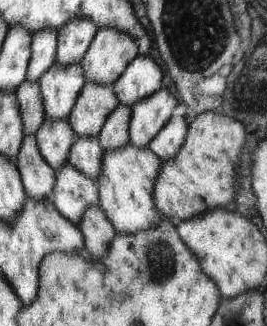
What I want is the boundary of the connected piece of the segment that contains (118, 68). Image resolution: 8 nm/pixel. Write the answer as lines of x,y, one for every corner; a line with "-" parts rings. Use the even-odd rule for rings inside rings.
114,26
102,27
94,35
81,64
86,79
113,84
136,56
138,40
134,40
130,32
122,32

